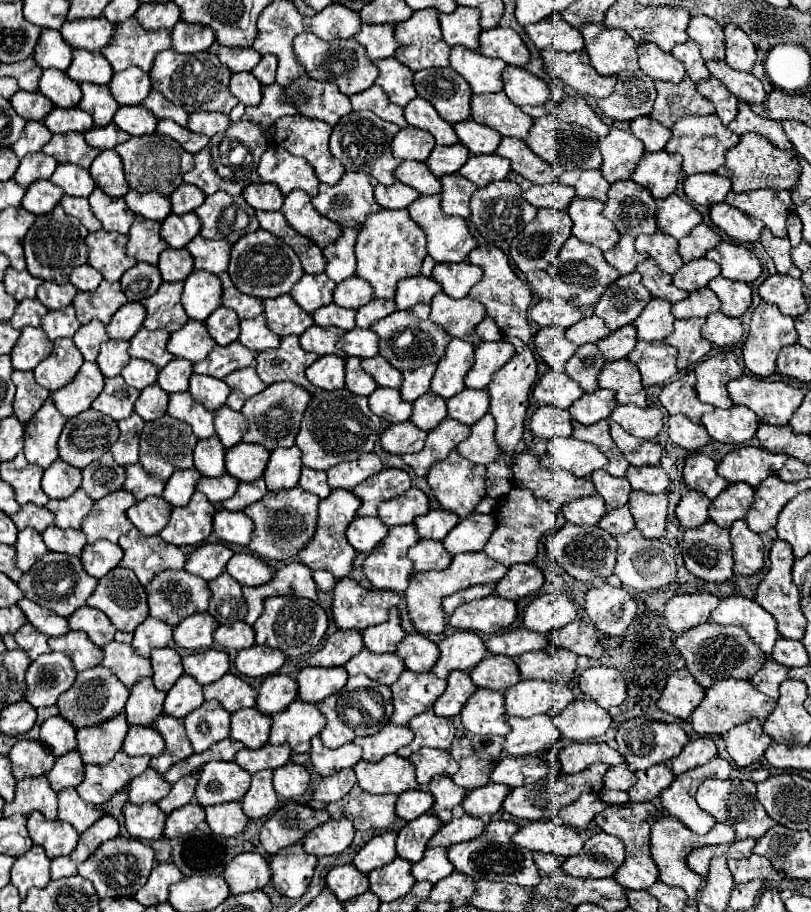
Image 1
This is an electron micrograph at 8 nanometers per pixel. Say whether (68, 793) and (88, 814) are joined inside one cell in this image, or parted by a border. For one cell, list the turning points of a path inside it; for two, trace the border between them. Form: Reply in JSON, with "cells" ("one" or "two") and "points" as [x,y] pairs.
{"cells":"one","points":[[74,807]]}

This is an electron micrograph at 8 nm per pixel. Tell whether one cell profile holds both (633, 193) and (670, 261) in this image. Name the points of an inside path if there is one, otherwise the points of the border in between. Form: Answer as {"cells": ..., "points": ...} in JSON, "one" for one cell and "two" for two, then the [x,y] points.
{"cells":"two","points":[[634,239],[637,238],[637,236],[640,236],[641,234],[655,234],[655,232],[659,230]]}

